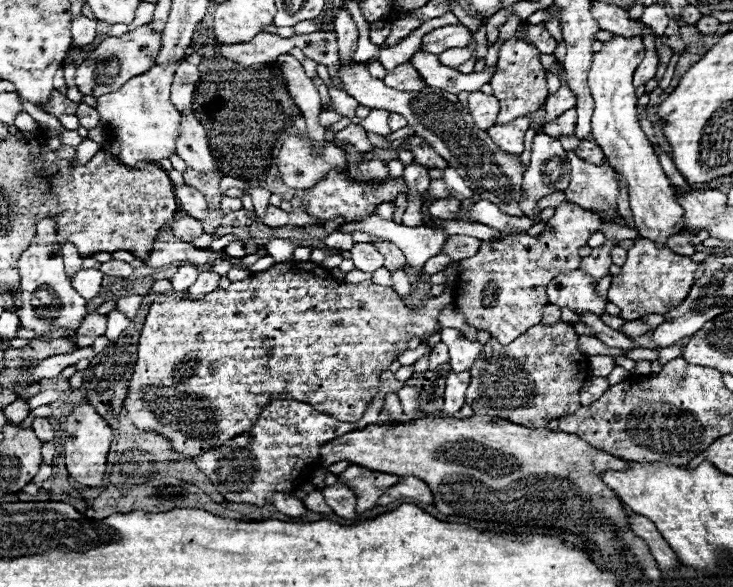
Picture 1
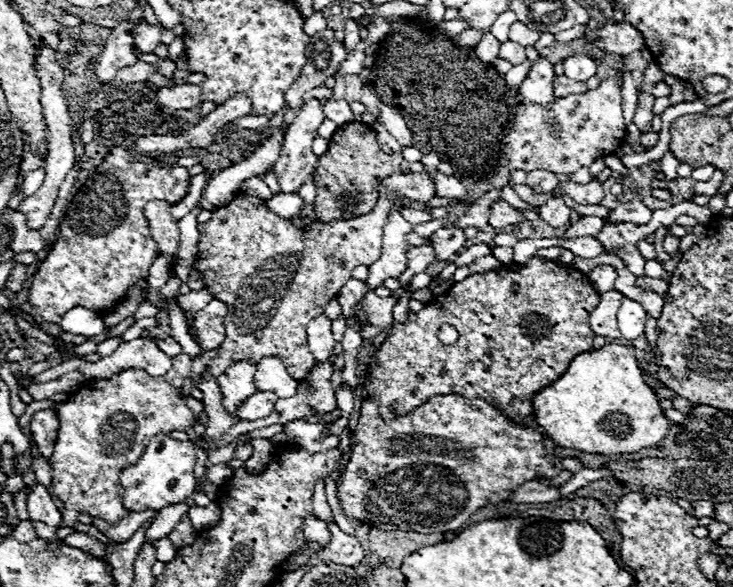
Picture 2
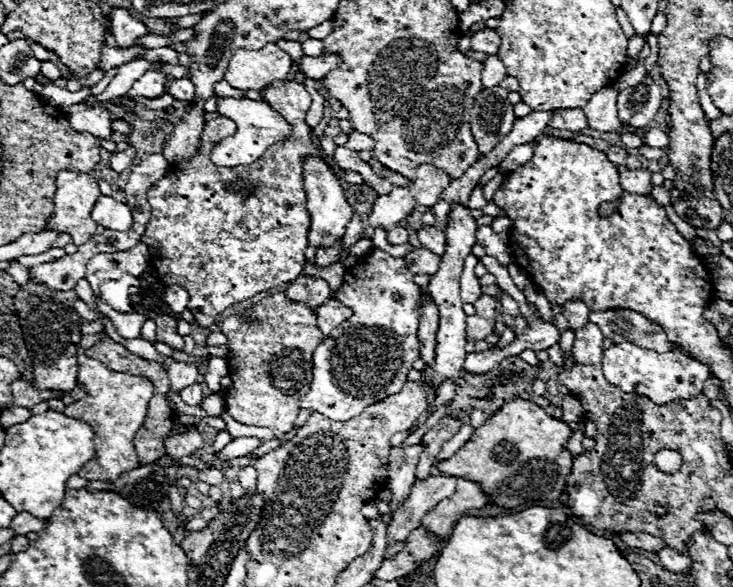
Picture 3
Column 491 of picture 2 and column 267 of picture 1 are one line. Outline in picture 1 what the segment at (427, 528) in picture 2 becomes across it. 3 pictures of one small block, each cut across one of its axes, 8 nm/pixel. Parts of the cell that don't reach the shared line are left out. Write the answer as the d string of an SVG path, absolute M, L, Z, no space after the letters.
M274 400L262 408L258 420L250 430L192 460L208 476L224 500L266 506L272 504L272 496L276 492L292 492L296 484L302 482L306 470L320 462L318 450L326 442L354 428L354 422L340 422L328 414L314 410L306 402Z

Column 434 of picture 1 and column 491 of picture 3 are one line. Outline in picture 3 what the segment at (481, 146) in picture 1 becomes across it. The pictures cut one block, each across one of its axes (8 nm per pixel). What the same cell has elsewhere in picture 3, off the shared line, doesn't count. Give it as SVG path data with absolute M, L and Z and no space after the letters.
M500 86L484 88L472 108L472 136L480 156L488 154L514 126L514 106L508 102L508 92Z

